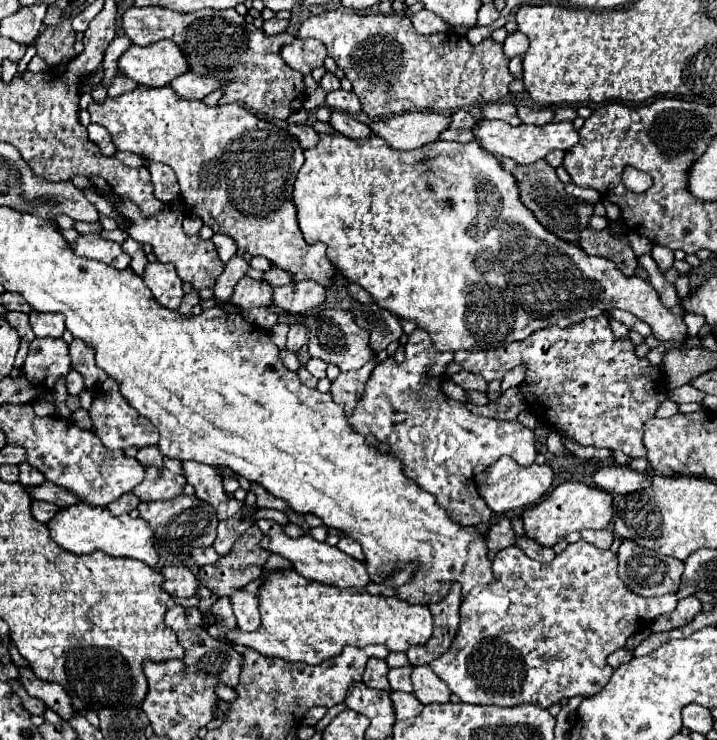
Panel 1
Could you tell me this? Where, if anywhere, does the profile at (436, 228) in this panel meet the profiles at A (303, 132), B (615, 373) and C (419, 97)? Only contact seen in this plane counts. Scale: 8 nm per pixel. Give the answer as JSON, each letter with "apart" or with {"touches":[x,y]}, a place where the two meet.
{"A":{"touches":[315,145]},"B":{"touches":[531,334]},"C":"apart"}

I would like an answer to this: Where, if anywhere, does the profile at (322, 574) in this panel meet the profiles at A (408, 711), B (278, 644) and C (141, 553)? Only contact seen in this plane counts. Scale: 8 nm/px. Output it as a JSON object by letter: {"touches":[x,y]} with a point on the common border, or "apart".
{"A":"apart","B":{"touches":[325,584]},"C":"apart"}

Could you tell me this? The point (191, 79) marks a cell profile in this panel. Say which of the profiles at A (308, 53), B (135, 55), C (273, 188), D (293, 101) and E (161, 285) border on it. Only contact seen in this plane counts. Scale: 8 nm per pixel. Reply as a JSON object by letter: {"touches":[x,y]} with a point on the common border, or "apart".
{"A":"apart","B":{"touches":[177,76]},"C":{"touches":[181,97]},"D":{"touches":[208,75]},"E":"apart"}

